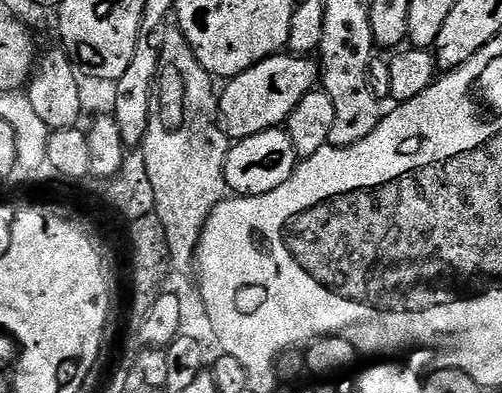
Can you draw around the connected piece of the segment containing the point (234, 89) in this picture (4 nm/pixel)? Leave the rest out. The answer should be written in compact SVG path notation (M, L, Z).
M282 51L255 63L237 77L228 78L225 90L219 93L219 121L234 142L284 126L291 111L299 107L308 93L314 92L319 81L319 65L305 55L290 55Z

